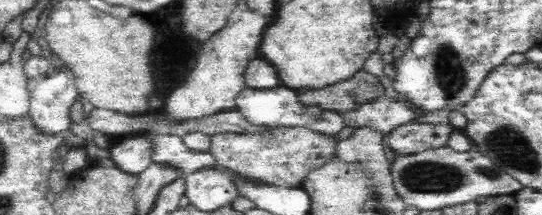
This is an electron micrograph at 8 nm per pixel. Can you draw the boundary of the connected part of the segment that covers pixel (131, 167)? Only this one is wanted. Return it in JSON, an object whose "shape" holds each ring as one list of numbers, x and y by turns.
{"shape":[[139,137,130,140,113,141,108,147,110,159,115,166,124,172,139,175,151,163,149,159,149,146]]}

